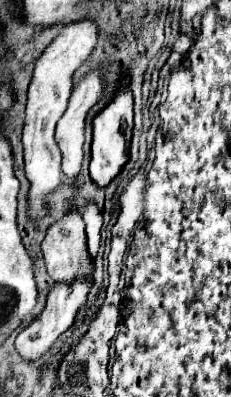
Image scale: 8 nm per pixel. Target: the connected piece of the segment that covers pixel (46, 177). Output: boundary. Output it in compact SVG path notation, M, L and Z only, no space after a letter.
M93 20L69 22L61 28L59 36L43 50L43 54L35 62L33 78L29 84L29 100L25 110L25 126L23 126L23 150L25 150L25 172L29 180L29 196L27 196L27 220L39 224L47 214L47 200L61 184L61 148L55 140L55 126L67 110L69 94L73 88L73 72L91 56L99 40L99 26Z

